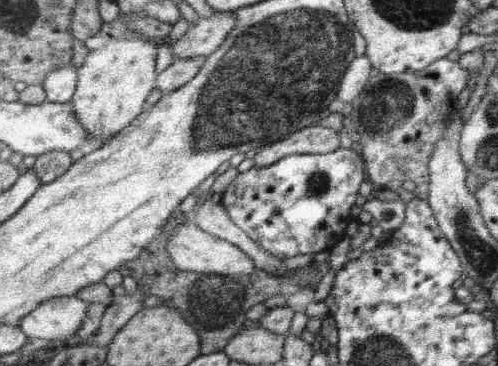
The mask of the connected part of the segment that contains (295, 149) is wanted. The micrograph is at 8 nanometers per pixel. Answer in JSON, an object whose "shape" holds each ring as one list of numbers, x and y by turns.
{"shape":[[326,126,302,127,286,138,268,144,255,154,256,166,267,166,294,154,332,153,338,151,340,139,338,131]]}

